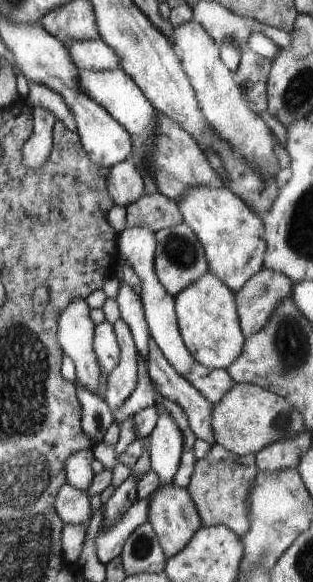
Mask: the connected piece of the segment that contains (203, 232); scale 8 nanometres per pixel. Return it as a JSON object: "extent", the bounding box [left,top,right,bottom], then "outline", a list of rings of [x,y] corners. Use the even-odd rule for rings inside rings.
{"extent":[176,186,266,294],"outline":[[[193,186],[180,195],[176,201],[183,223],[187,224],[197,239],[201,242],[211,273],[214,273],[234,294],[236,294],[263,267],[266,250],[264,223],[260,217],[231,189],[225,186],[216,188],[211,186]]]}

